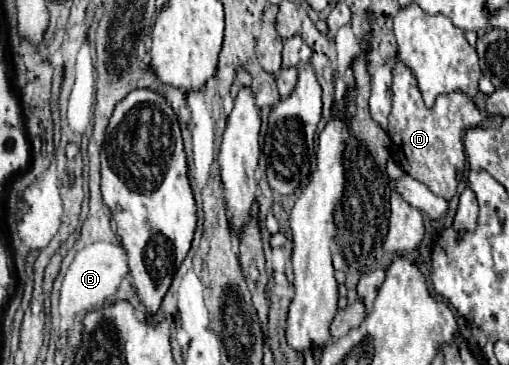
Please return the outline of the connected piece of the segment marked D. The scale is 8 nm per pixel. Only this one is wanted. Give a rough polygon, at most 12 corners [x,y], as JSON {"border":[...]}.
{"border":[[394,63],[392,157],[452,199],[464,131],[482,115],[462,91],[426,107],[416,77]]}

